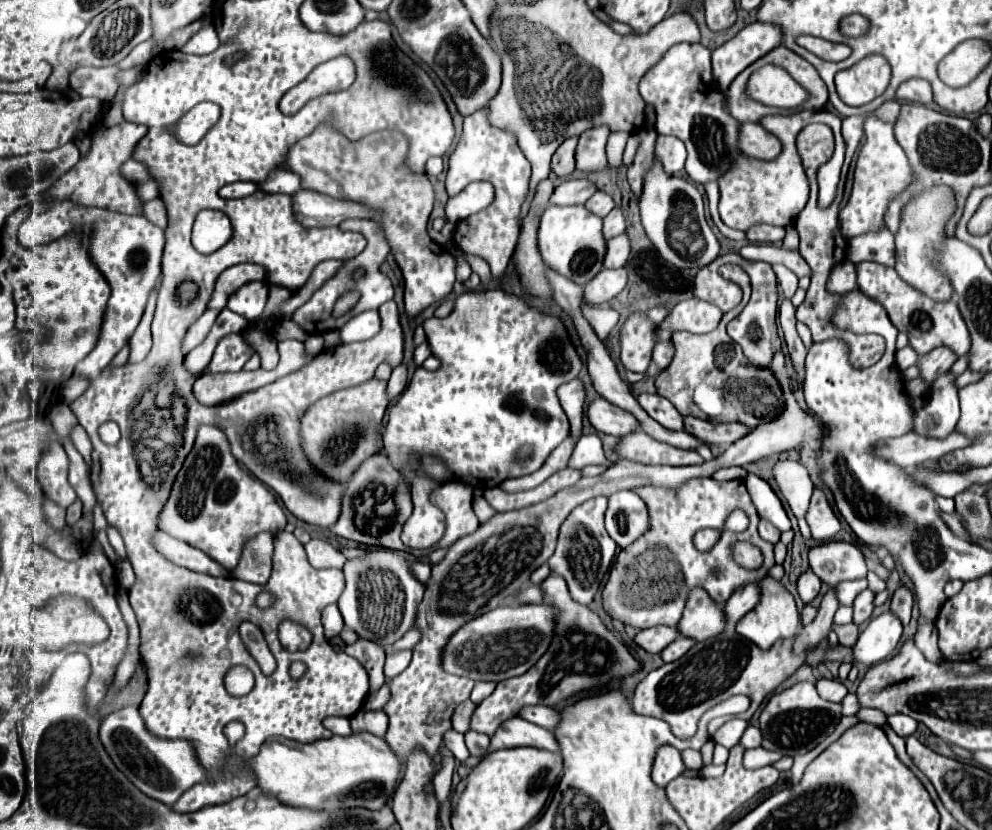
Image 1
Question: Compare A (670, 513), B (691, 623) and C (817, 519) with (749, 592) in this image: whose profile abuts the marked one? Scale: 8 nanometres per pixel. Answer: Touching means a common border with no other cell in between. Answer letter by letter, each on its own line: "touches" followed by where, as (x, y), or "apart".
A: touches (738, 588)
B: touches (725, 615)
C: apart

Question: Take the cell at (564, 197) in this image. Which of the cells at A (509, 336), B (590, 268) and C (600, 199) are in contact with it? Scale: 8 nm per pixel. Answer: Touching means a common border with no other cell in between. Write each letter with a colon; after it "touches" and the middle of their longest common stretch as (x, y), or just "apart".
A: apart
B: touches (566, 205)
C: touches (590, 197)

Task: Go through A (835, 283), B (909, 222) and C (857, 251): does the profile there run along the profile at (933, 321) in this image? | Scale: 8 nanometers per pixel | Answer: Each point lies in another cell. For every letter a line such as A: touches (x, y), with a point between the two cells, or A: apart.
A: touches (856, 276)
B: touches (918, 290)
C: touches (874, 262)

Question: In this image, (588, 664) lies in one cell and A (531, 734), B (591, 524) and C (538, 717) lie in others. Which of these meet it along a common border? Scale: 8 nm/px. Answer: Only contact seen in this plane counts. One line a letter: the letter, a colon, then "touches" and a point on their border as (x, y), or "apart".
A: touches (502, 723)
B: touches (569, 589)
C: touches (536, 705)

